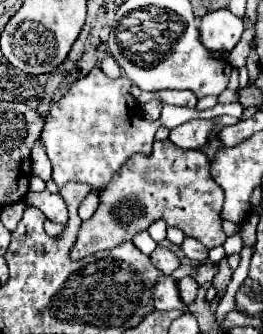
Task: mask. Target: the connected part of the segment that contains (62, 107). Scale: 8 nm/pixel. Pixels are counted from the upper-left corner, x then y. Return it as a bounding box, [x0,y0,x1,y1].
[41,67,243,193]

